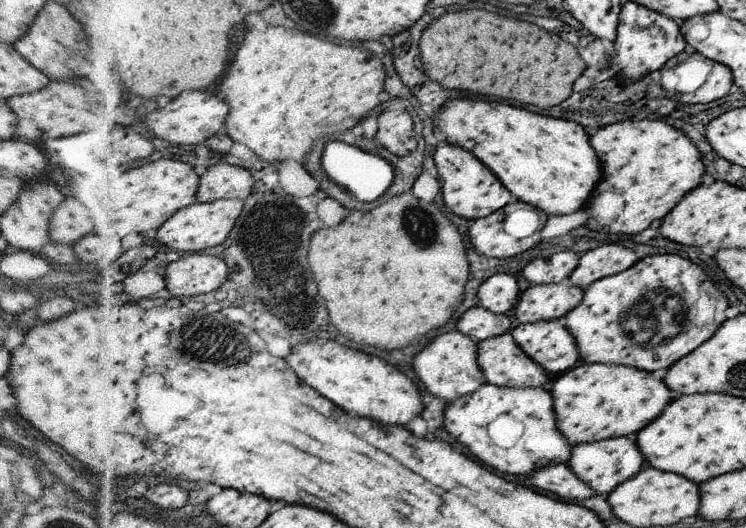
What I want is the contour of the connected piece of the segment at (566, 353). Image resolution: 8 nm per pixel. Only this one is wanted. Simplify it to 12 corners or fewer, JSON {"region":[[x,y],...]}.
{"region":[[562,320],[520,323],[517,345],[551,377],[576,368]]}

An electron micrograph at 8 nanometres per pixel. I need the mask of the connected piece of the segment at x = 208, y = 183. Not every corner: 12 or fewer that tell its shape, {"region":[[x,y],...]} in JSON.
{"region":[[221,162],[202,175],[200,203],[254,194],[248,168]]}

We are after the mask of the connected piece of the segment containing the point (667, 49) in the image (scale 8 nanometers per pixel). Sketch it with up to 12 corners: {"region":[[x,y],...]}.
{"region":[[621,8],[615,77],[639,81],[686,46],[670,17]]}

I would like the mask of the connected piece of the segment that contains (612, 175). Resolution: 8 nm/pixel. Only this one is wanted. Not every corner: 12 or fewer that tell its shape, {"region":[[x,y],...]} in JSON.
{"region":[[670,124],[590,135],[601,166],[586,228],[638,234],[707,180]]}

